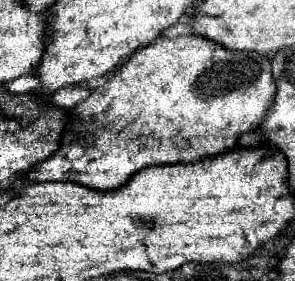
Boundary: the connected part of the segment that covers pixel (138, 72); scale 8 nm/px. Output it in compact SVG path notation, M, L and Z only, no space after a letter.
M181 35L175 39L159 37L151 45L137 49L113 79L109 79L105 85L91 91L91 95L83 103L79 103L77 107L73 107L69 111L71 121L69 121L67 133L63 135L63 145L61 145L59 153L55 153L55 157L49 157L43 165L39 165L39 169L35 169L35 177L31 177L31 181L75 181L75 183L81 183L81 185L87 185L87 187L93 187L99 191L111 191L111 189L117 189L123 183L127 183L129 177L143 167L169 165L169 163L191 163L191 161L197 161L203 157L213 157L213 155L225 153L229 149L235 149L235 145L243 133L255 131L259 127L259 123L265 119L267 111L275 103L275 93L277 93L277 87L275 87L273 73L271 73L271 55L261 55L255 51L229 51L223 45L219 45L207 37L201 37L201 35Z

